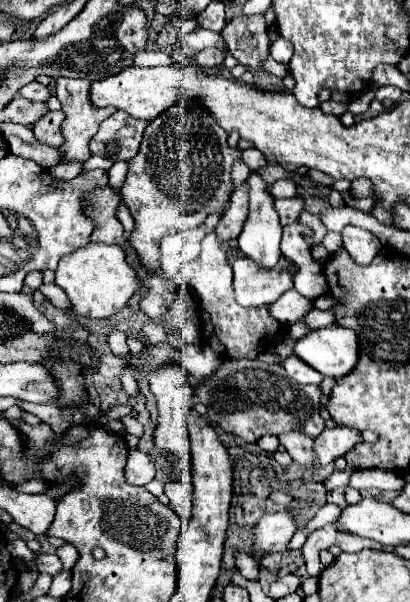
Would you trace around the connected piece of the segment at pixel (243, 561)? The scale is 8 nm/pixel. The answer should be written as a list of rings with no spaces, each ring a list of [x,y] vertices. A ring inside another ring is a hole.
[[[234,550],[234,558],[236,558],[236,566],[238,566],[238,570],[240,572],[244,572],[244,576],[250,576],[252,580],[254,578],[258,578],[258,564],[252,560],[252,556],[248,554],[248,552],[244,552],[244,550]]]

